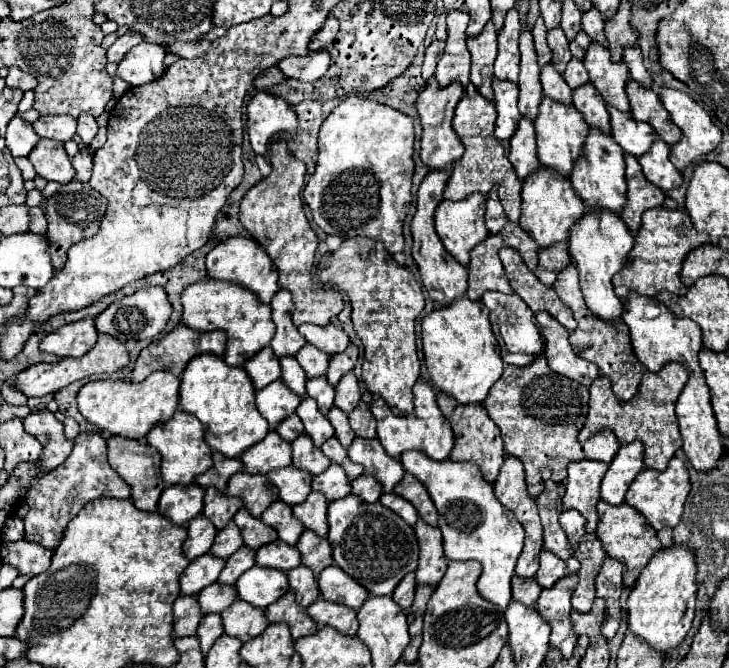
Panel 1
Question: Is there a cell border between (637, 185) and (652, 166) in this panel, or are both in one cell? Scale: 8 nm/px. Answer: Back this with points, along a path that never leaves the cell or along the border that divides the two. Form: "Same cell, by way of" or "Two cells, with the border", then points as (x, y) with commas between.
Two cells, with the border (638, 158), (646, 179), (652, 185), (659, 187), (665, 192)

